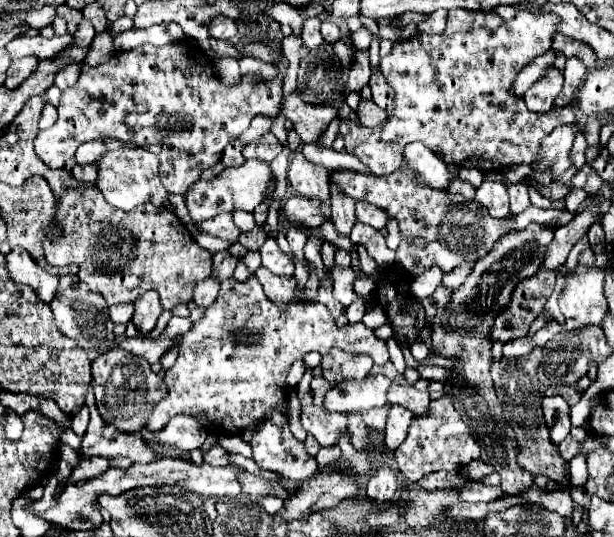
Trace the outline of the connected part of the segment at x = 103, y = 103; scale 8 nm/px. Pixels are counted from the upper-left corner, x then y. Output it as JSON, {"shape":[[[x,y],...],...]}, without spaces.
{"shape":[[[143,44],[133,50],[115,52],[109,64],[99,64],[95,68],[89,64],[81,66],[81,76],[77,84],[73,88],[67,88],[61,96],[57,122],[49,130],[39,132],[39,136],[35,138],[35,152],[49,168],[63,168],[65,162],[73,158],[81,142],[97,140],[99,136],[133,142],[153,152],[161,160],[159,176],[167,192],[187,194],[191,186],[199,180],[199,174],[219,162],[219,154],[225,150],[227,142],[235,140],[255,116],[263,114],[275,118],[279,114],[283,96],[283,74],[285,66],[279,66],[279,74],[271,80],[257,80],[253,74],[247,74],[237,84],[229,86],[219,82],[219,78],[215,76],[215,66],[205,56],[205,52],[189,44]]]}

